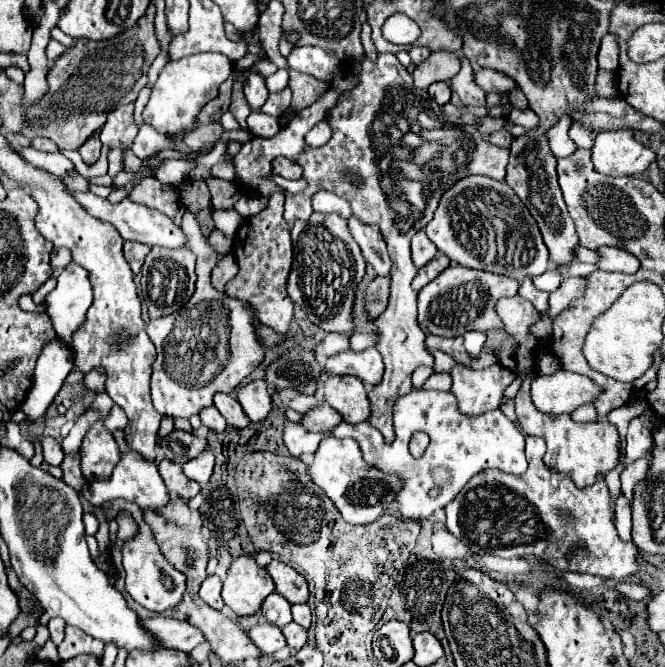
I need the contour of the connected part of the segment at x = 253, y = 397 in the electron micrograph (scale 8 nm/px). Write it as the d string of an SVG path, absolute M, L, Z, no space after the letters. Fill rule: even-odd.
M253 380L239 390L239 404L251 422L261 422L271 410L271 396L265 380Z

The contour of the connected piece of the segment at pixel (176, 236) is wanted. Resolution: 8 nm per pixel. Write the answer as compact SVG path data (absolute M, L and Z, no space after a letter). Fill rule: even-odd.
M71 192L71 194L75 196L75 200L79 200L79 204L91 216L113 224L123 240L135 240L135 242L141 242L141 244L147 244L147 246L163 246L163 248L183 248L183 246L187 246L187 238L185 238L181 226L177 226L169 216L161 214L159 210L137 204L131 198L123 198L121 202L111 204L109 200L103 200L99 196L91 194L91 192Z

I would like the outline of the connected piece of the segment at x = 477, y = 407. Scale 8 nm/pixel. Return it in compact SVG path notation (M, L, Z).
M499 364L483 370L455 366L451 370L451 378L451 394L457 398L459 412L465 416L479 416L499 408L503 392L515 380L515 374Z

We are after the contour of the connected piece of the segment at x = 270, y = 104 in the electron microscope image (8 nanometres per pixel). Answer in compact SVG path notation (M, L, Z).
M283 88L281 92L275 92L275 94L269 94L269 100L265 102L265 106L261 108L265 114L271 114L275 118L279 118L291 104L291 88Z

